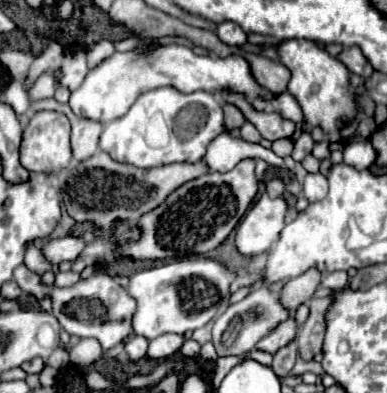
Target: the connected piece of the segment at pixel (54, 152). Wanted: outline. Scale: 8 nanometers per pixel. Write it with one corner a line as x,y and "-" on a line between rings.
39,111
31,117
25,127
25,145
21,145
21,165
31,173
59,173
71,163
71,145
69,145
71,123
65,113
59,111

